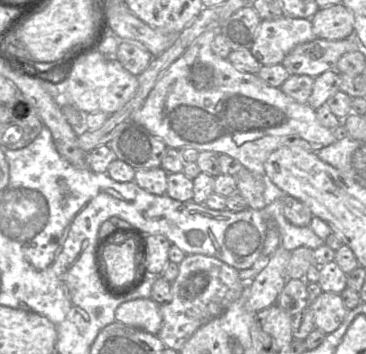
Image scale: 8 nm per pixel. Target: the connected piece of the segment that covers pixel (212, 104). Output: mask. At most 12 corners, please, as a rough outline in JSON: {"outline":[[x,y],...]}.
{"outline":[[197,37],[133,122],[265,176],[333,130]]}

